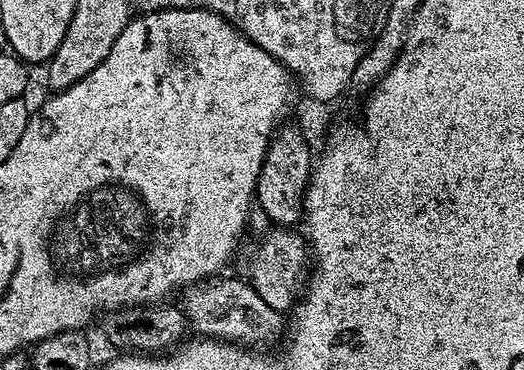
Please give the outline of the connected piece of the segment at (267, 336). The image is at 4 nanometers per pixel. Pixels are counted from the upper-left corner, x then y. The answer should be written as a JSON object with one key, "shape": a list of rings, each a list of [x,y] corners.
{"shape":[[[215,276],[210,280],[196,282],[188,285],[182,291],[183,302],[181,301],[181,309],[183,315],[186,316],[190,329],[196,335],[205,338],[218,338],[221,342],[242,343],[244,347],[251,348],[256,344],[254,342],[275,342],[284,337],[285,334],[285,318],[282,313],[273,308],[269,308],[269,304],[265,304],[265,300],[261,300],[261,296],[251,286],[251,283],[239,278],[223,278],[224,276]]]}

